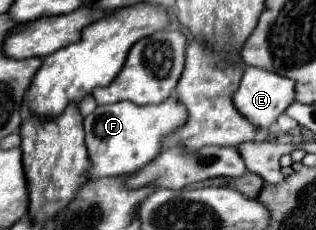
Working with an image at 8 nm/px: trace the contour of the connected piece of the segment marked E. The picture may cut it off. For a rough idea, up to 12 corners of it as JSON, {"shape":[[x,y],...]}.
{"shape":[[246,68],[232,96],[258,130],[276,120],[294,102],[294,82]]}

